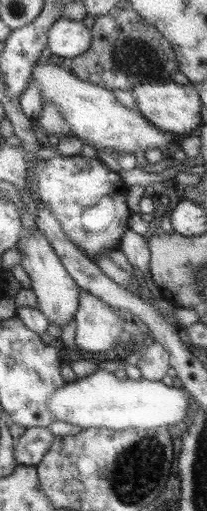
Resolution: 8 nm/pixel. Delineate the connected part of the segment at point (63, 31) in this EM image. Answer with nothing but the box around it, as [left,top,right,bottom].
[48,18,92,60]

